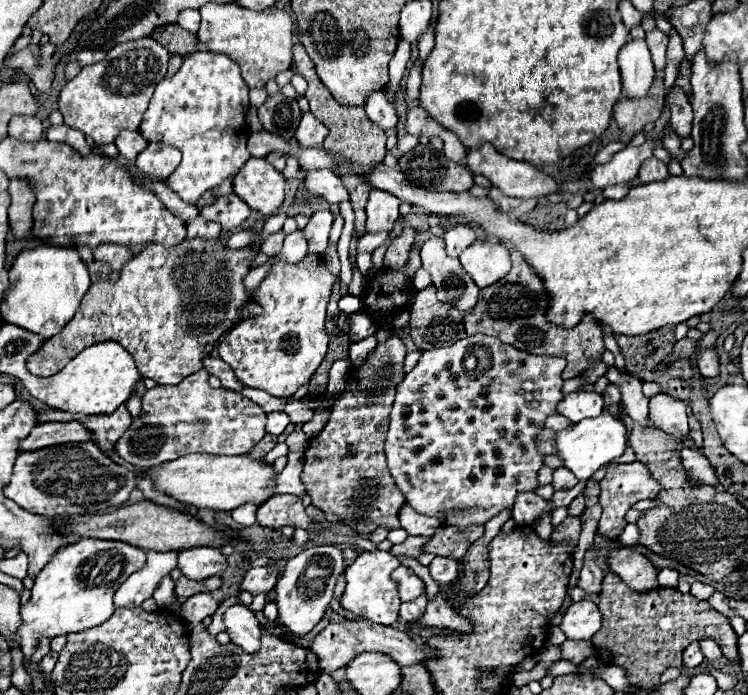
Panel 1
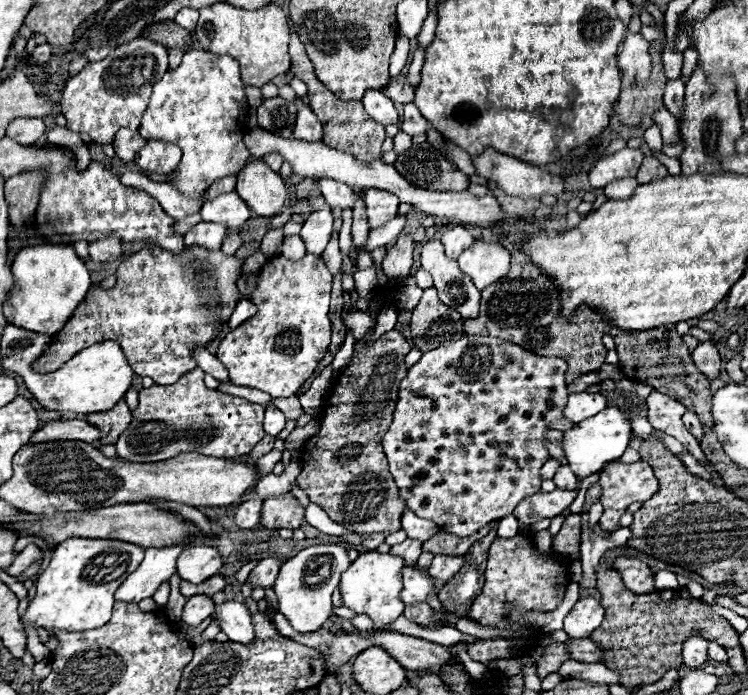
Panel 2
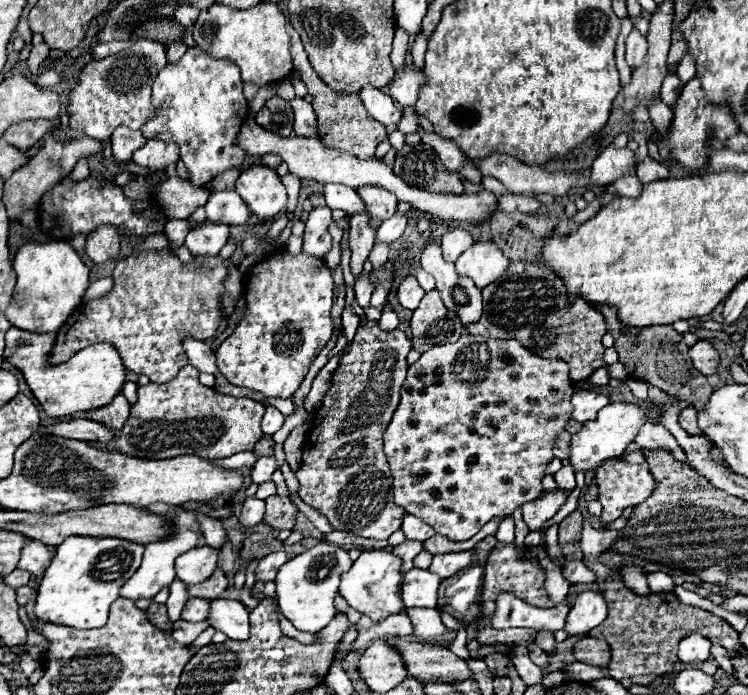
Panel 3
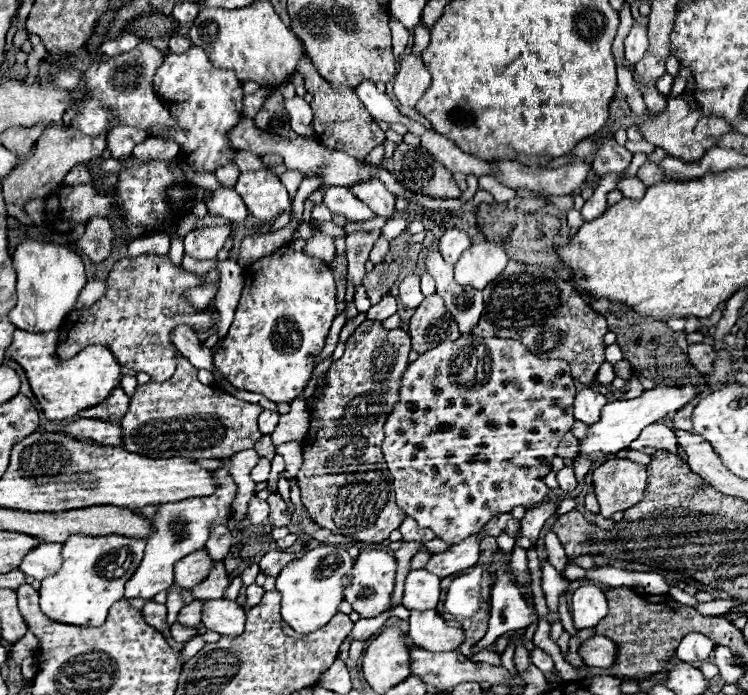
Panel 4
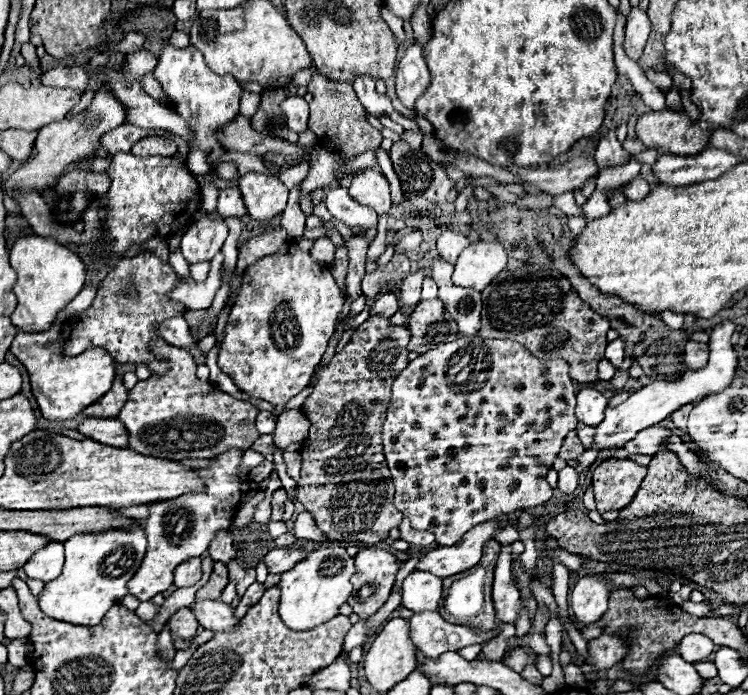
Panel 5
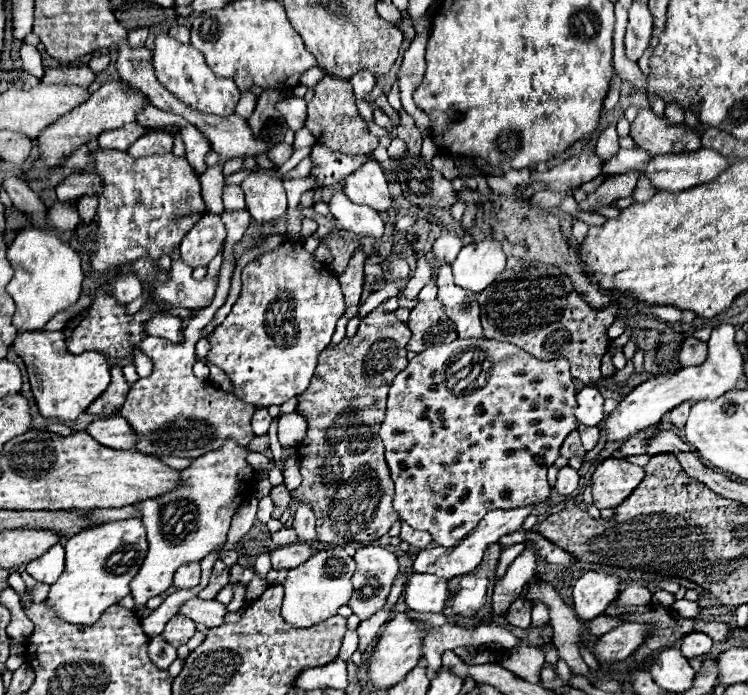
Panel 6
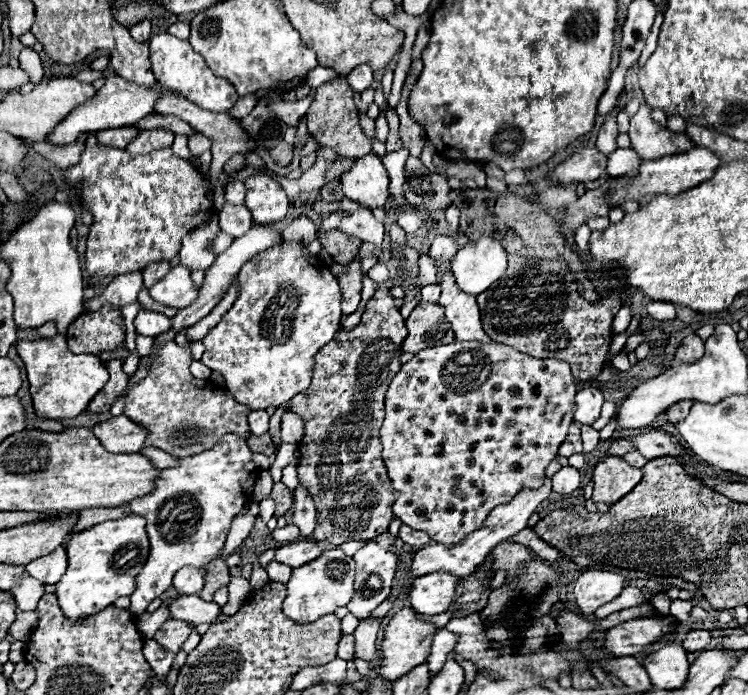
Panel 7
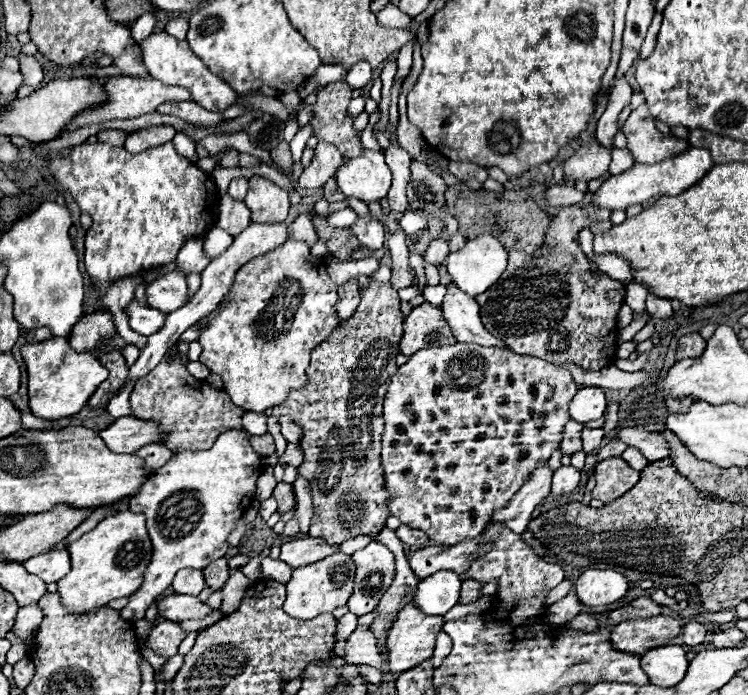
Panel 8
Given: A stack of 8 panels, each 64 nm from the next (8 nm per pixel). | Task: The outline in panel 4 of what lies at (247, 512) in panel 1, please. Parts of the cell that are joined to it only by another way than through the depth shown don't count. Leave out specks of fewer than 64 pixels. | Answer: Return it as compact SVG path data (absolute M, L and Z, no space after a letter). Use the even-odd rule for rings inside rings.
M256 496L250 500L250 504L248 504L248 514L246 514L246 518L252 522L252 524L262 524L262 522L266 522L266 518L268 518L268 504L264 502L264 500L258 500Z

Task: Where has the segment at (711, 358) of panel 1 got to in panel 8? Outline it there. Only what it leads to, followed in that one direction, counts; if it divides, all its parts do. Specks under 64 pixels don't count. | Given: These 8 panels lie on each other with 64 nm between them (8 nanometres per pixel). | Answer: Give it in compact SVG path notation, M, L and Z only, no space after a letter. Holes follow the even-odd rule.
M692 332L692 334L686 334L680 338L678 342L678 350L676 350L676 360L684 360L684 358L696 358L696 356L702 356L706 348L706 340L698 334L698 332Z

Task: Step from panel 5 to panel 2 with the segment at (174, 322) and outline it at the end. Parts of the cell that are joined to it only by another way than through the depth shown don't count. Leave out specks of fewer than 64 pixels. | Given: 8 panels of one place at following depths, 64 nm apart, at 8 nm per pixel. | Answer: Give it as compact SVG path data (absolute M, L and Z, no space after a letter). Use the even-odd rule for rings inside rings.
M196 348L196 350L194 350L194 358L196 358L198 368L202 368L206 374L212 374L216 380L230 384L228 370L222 366L222 362L218 362L218 358L216 358L214 354L210 354L206 348Z

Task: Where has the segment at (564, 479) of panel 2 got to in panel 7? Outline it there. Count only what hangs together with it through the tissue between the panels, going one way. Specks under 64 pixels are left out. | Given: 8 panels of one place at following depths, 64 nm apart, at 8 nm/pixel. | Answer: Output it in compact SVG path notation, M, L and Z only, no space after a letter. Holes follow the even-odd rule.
M572 466L560 468L552 478L552 490L558 494L572 494L580 486L580 474Z

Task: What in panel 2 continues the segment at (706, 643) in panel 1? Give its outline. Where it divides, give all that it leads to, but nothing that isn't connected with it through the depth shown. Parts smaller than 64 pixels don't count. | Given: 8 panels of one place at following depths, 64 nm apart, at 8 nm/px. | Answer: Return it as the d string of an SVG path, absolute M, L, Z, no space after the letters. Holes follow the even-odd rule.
M710 642L708 644L708 660L716 660L716 662L726 664L728 662L728 656L726 656L726 652L724 652L722 646L718 646L716 642Z

